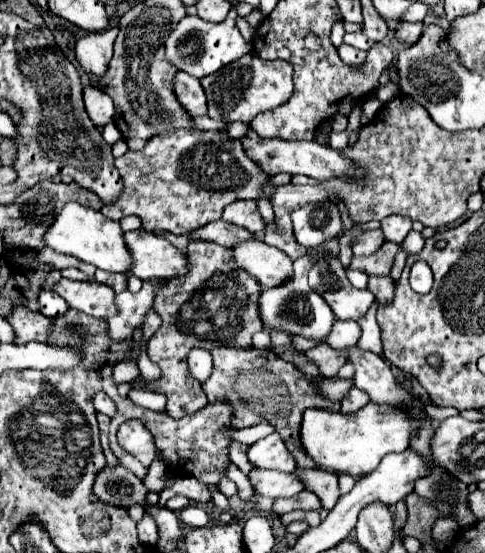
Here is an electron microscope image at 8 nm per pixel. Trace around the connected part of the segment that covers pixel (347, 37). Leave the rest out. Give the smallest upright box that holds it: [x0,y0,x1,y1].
[344,30,376,50]

